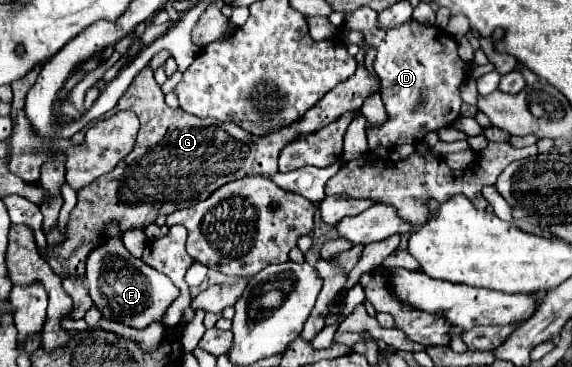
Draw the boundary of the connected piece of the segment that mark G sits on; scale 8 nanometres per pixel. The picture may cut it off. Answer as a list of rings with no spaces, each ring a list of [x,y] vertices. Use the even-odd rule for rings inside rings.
[[[147,67],[141,71],[141,75],[137,75],[137,79],[111,111],[119,113],[129,109],[139,117],[141,129],[133,151],[121,159],[121,163],[117,163],[111,173],[97,177],[93,183],[89,183],[89,187],[77,191],[77,205],[71,211],[65,241],[59,247],[47,245],[47,249],[41,253],[57,275],[83,275],[85,259],[89,251],[101,241],[101,227],[105,227],[109,219],[117,219],[121,223],[121,231],[131,227],[143,229],[149,223],[155,223],[159,215],[169,215],[177,209],[185,209],[203,201],[229,181],[243,179],[247,175],[261,175],[271,179],[275,173],[279,173],[277,159],[285,145],[301,135],[323,129],[351,109],[359,109],[365,95],[377,89],[379,81],[373,79],[365,67],[357,67],[353,77],[331,89],[315,107],[305,113],[303,119],[285,125],[279,131],[257,137],[235,123],[197,119],[195,115],[189,115],[181,109],[167,107],[163,91],[155,83],[153,71]]]

